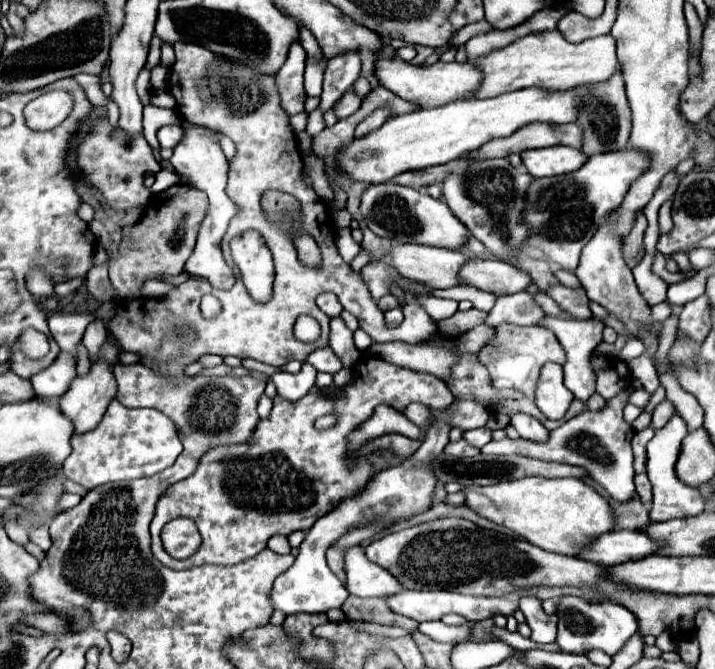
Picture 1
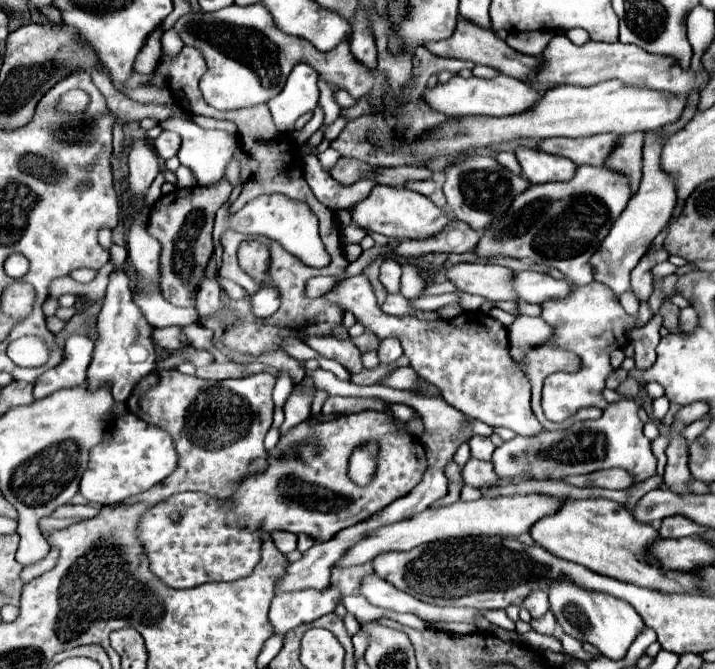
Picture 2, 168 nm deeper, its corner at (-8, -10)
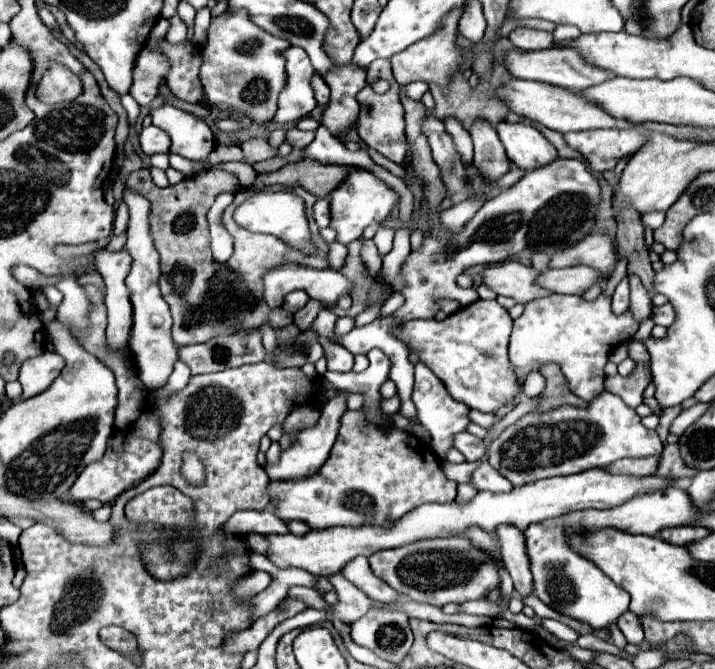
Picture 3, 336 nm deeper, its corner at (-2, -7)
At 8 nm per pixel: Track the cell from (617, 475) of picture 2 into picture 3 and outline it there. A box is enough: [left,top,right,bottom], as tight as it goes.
[604,457,658,477]

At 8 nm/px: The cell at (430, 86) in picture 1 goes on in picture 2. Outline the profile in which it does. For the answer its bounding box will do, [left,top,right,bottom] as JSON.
[424,74,542,116]

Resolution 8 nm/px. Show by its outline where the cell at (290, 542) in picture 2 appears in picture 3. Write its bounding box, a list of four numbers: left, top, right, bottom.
[223,511,288,535]

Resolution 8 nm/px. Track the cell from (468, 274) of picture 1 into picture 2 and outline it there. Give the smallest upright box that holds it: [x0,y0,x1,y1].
[514,270,574,304]

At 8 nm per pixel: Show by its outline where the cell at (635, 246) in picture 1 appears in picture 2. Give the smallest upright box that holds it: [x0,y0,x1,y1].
[632,248,668,300]

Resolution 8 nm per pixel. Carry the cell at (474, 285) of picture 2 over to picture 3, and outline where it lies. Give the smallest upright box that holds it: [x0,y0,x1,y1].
[482,261,550,303]

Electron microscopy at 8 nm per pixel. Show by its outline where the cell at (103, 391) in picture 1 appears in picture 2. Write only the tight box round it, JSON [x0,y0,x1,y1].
[88,270,156,402]

